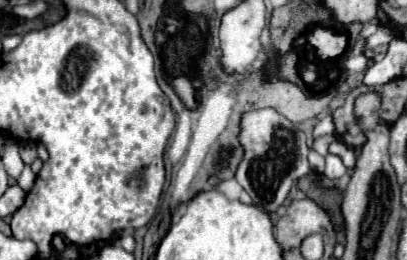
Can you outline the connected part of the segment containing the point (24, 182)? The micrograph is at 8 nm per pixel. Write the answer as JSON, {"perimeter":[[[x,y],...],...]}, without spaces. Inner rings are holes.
{"perimeter":[[[25,165],[25,169],[23,169],[21,177],[17,179],[17,185],[27,193],[27,191],[31,191],[33,183],[35,183],[35,173],[31,171],[31,167],[29,167],[29,165]]]}

